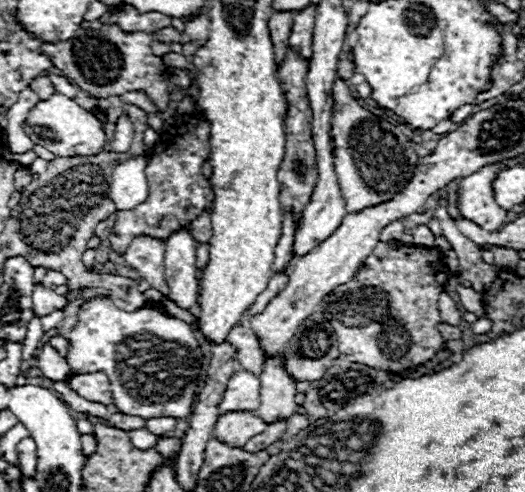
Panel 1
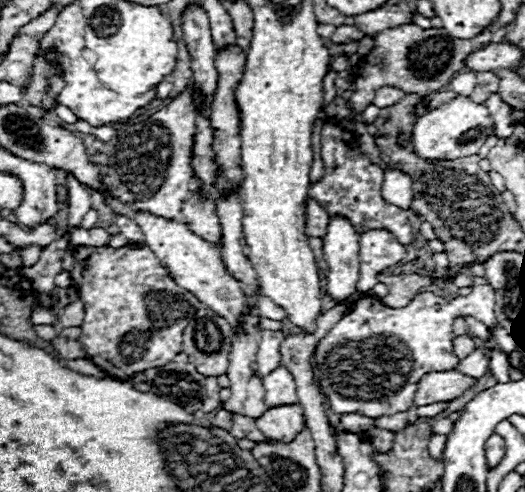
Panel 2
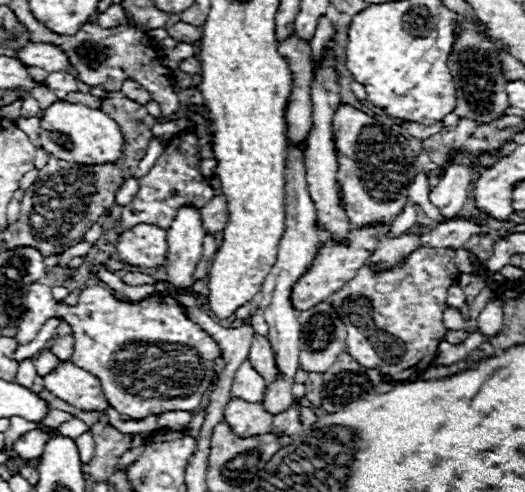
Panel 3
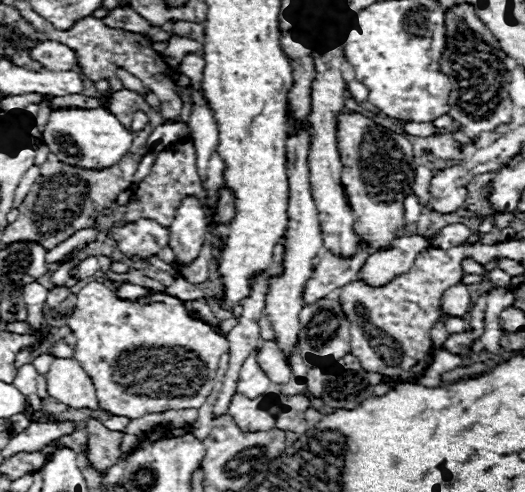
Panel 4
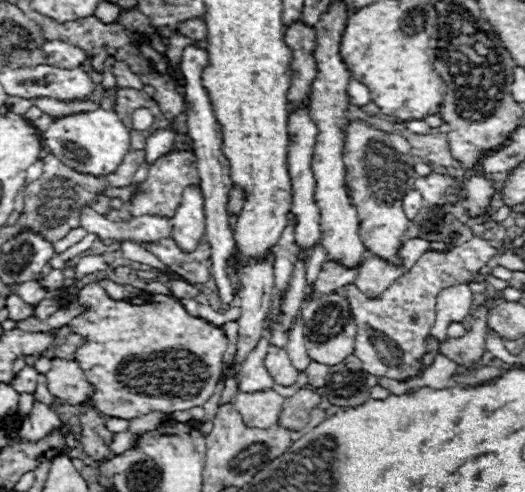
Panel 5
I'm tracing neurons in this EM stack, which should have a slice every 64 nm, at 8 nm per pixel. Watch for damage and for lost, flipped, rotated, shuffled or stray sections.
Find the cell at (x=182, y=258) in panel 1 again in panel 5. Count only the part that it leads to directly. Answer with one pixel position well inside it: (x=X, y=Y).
(x=188, y=224)

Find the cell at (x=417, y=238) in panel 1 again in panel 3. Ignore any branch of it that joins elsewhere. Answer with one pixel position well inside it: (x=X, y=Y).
(x=453, y=235)

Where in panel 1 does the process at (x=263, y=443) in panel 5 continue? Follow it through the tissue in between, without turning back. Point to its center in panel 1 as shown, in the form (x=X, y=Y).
(x=227, y=475)

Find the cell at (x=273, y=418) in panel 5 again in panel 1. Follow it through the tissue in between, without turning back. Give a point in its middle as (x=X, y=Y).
(x=235, y=428)

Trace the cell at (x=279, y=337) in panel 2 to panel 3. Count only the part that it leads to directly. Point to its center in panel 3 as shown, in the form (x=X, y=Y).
(x=262, y=356)

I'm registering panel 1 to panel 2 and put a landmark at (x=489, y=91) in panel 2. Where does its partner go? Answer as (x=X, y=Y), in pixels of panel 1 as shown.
(x=35, y=91)

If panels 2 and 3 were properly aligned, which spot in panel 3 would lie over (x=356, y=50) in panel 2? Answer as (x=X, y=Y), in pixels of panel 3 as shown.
(x=168, y=50)

